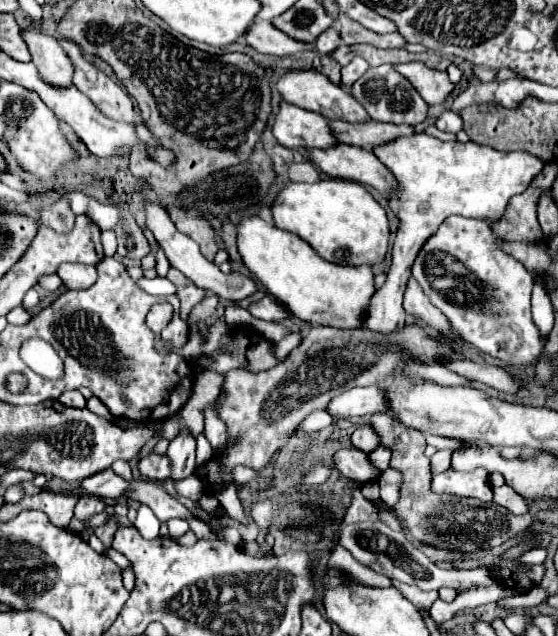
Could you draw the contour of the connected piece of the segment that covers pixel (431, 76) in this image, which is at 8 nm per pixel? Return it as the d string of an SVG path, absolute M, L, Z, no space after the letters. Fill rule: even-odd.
M423 62L393 64L393 68L415 86L415 90L421 94L421 98L429 106L441 104L441 98L447 98L451 94L451 90L455 88L455 84L449 80L447 72L429 68Z

